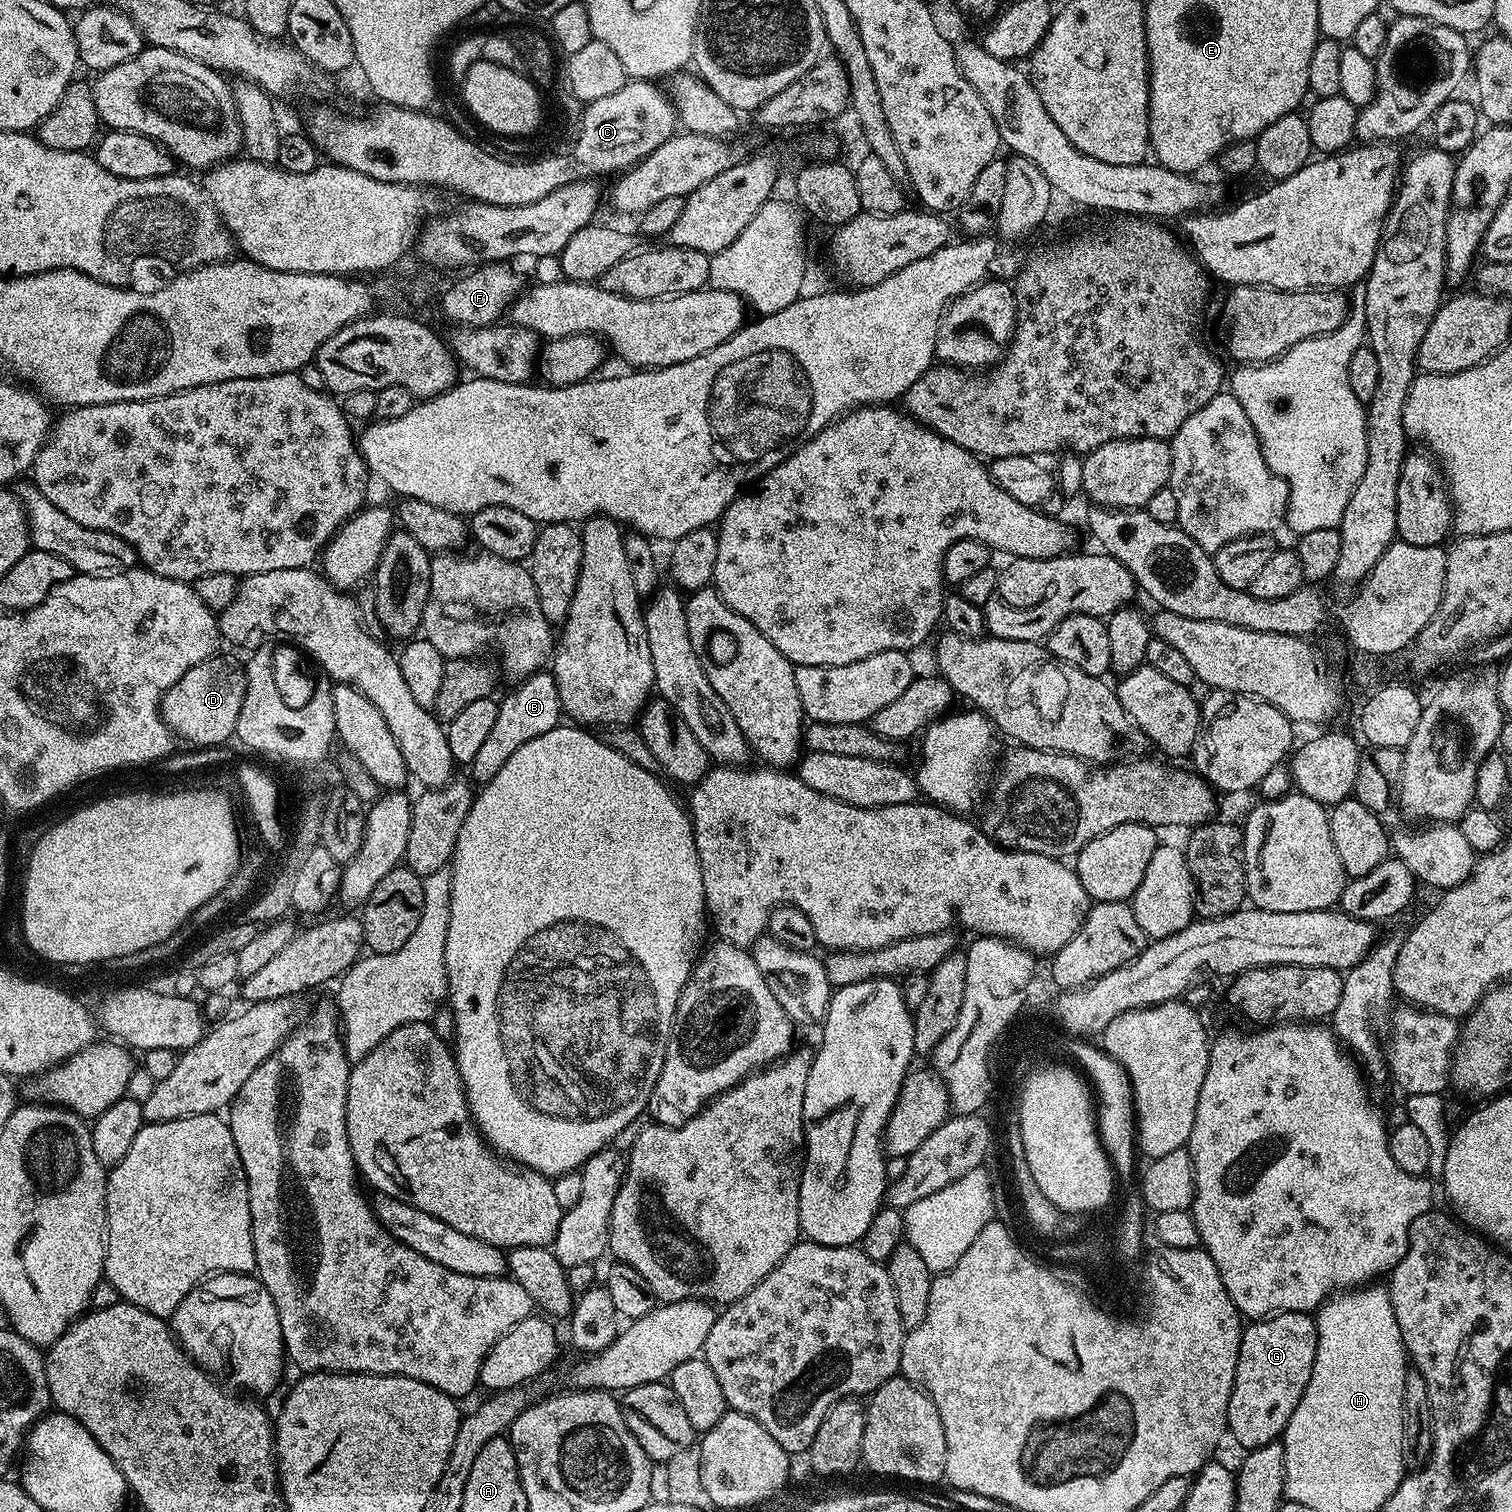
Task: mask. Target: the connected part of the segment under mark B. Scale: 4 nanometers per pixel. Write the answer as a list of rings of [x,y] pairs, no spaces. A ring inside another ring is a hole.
[[[541,670],[532,676],[525,676],[519,681],[520,684],[505,700],[499,701],[500,709],[498,718],[494,718],[494,726],[490,734],[482,741],[478,754],[474,754],[470,771],[471,779],[477,785],[483,786],[506,766],[506,762],[526,742],[538,738],[538,734],[546,734],[546,730],[554,730],[561,723],[562,709],[558,698],[558,686],[551,671]]]

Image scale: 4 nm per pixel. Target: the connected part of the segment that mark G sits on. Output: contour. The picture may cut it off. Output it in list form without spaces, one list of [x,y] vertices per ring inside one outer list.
[[[1278,1312],[1275,1316],[1249,1323],[1241,1331],[1238,1366],[1228,1403],[1227,1431],[1244,1447],[1244,1450],[1261,1448],[1267,1444],[1273,1444],[1283,1437],[1286,1426],[1290,1422],[1290,1414],[1294,1414],[1294,1410],[1306,1390],[1306,1382],[1310,1382],[1315,1357],[1316,1321],[1309,1313]]]

